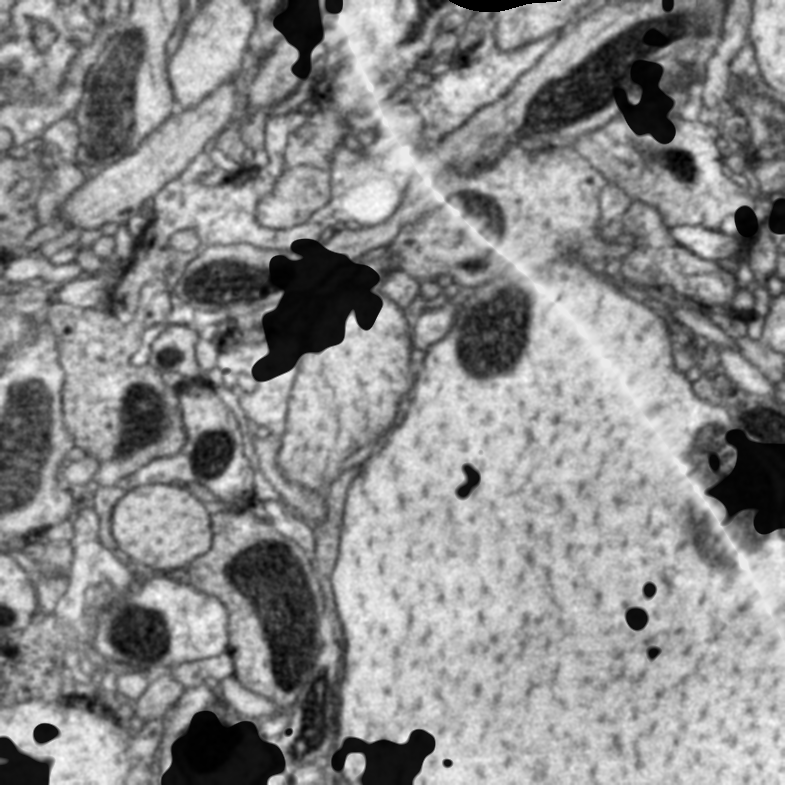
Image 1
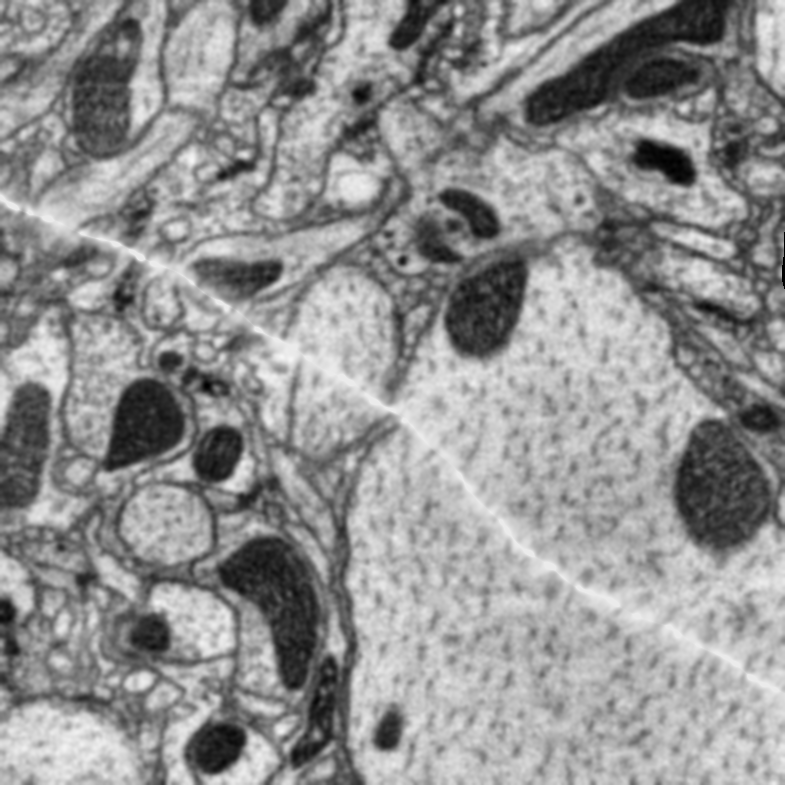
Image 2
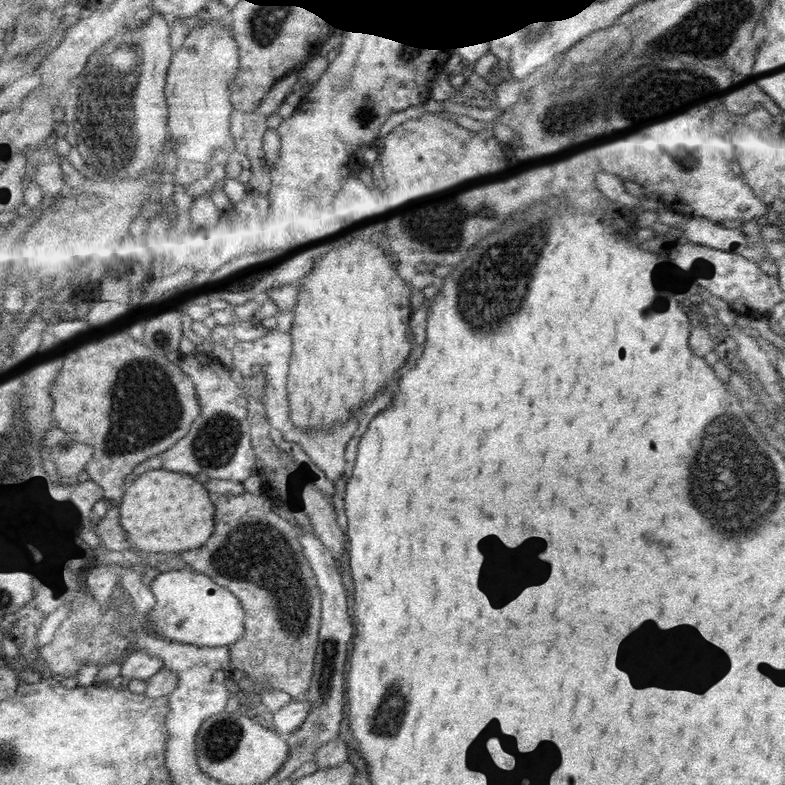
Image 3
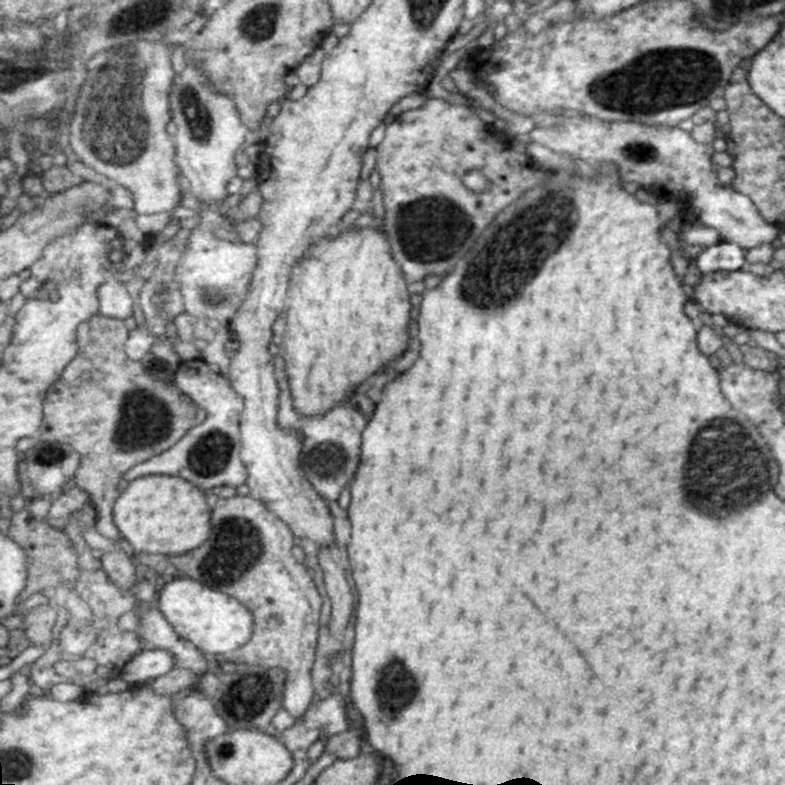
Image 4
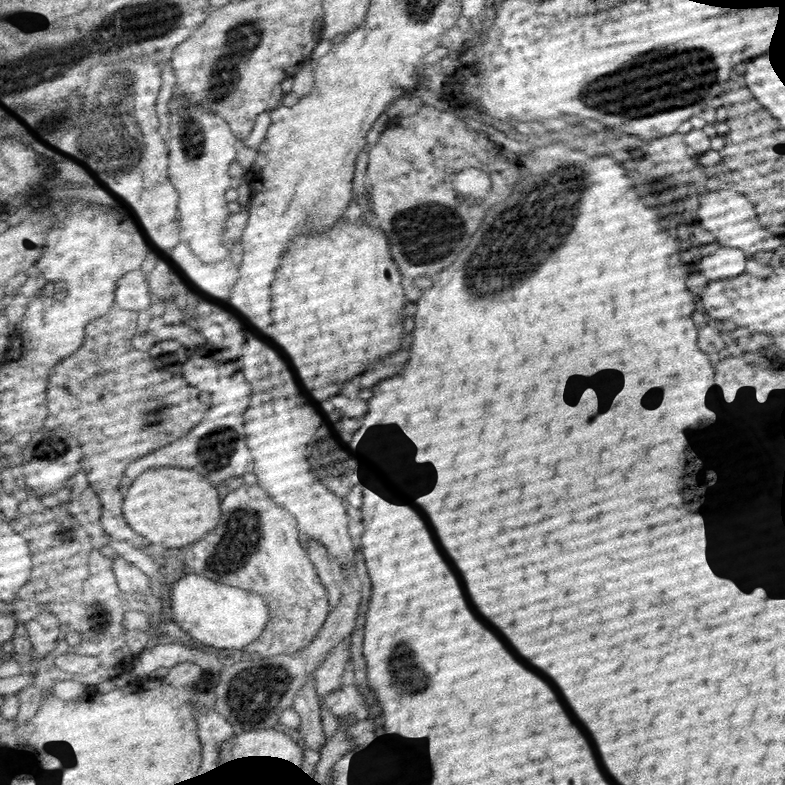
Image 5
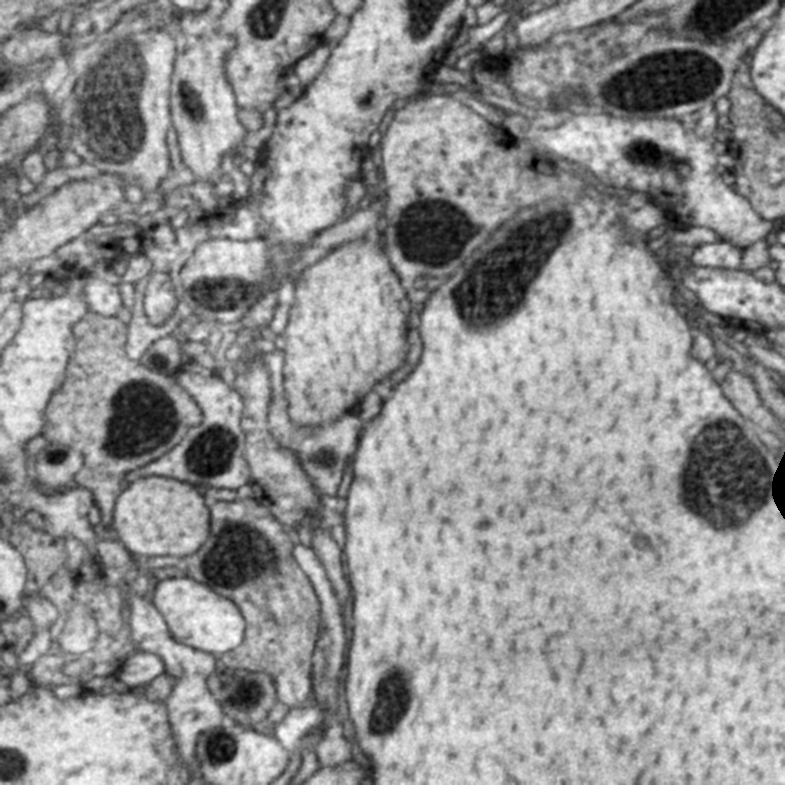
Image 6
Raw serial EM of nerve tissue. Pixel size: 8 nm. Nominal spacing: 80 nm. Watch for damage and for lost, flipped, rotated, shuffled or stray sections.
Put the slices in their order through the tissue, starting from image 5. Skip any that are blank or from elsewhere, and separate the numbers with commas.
5, 4, 6, 3, 2, 1

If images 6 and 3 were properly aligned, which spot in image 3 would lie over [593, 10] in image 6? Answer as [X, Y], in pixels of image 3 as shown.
[589, 21]

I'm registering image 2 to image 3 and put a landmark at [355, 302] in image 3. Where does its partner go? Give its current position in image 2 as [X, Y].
[345, 310]

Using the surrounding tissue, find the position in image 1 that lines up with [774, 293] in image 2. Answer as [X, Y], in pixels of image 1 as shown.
[778, 294]

